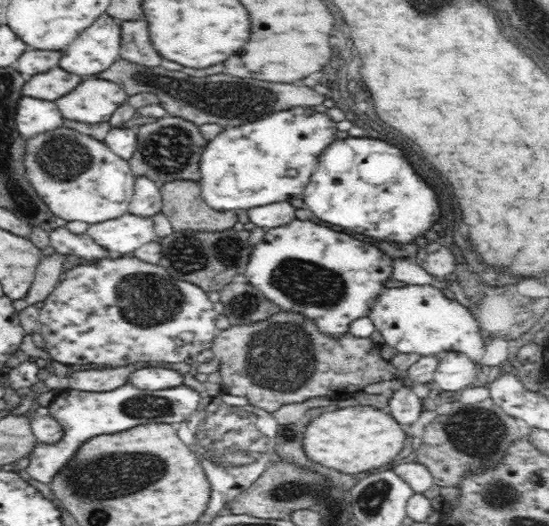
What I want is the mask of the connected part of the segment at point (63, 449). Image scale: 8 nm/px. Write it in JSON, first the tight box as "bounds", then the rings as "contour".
{"bounds":[27,382,199,484],"contour":[[[130,382],[117,387],[114,391],[78,391],[77,389],[61,390],[48,405],[50,414],[62,426],[63,438],[57,445],[35,445],[29,459],[27,472],[30,477],[48,484],[50,479],[64,467],[72,455],[78,451],[80,443],[94,435],[118,433],[132,430],[134,427],[150,423],[176,424],[184,422],[190,414],[196,411],[199,403],[199,393],[190,386],[178,386],[165,390],[148,391],[134,387]]]}

